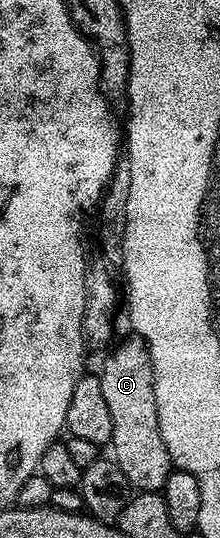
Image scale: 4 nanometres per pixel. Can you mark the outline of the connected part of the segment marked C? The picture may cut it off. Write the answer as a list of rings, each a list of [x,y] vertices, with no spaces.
[[[133,332],[130,335],[130,338],[123,339],[121,343],[118,341],[108,351],[110,354],[106,356],[101,370],[99,369],[99,377],[103,384],[103,397],[107,399],[107,408],[111,412],[111,436],[113,437],[111,457],[114,462],[119,464],[119,468],[123,468],[123,476],[127,476],[130,487],[134,491],[160,492],[167,484],[167,476],[175,467],[167,452],[167,444],[163,444],[163,436],[159,432],[159,412],[155,408],[151,352],[140,334]]]

